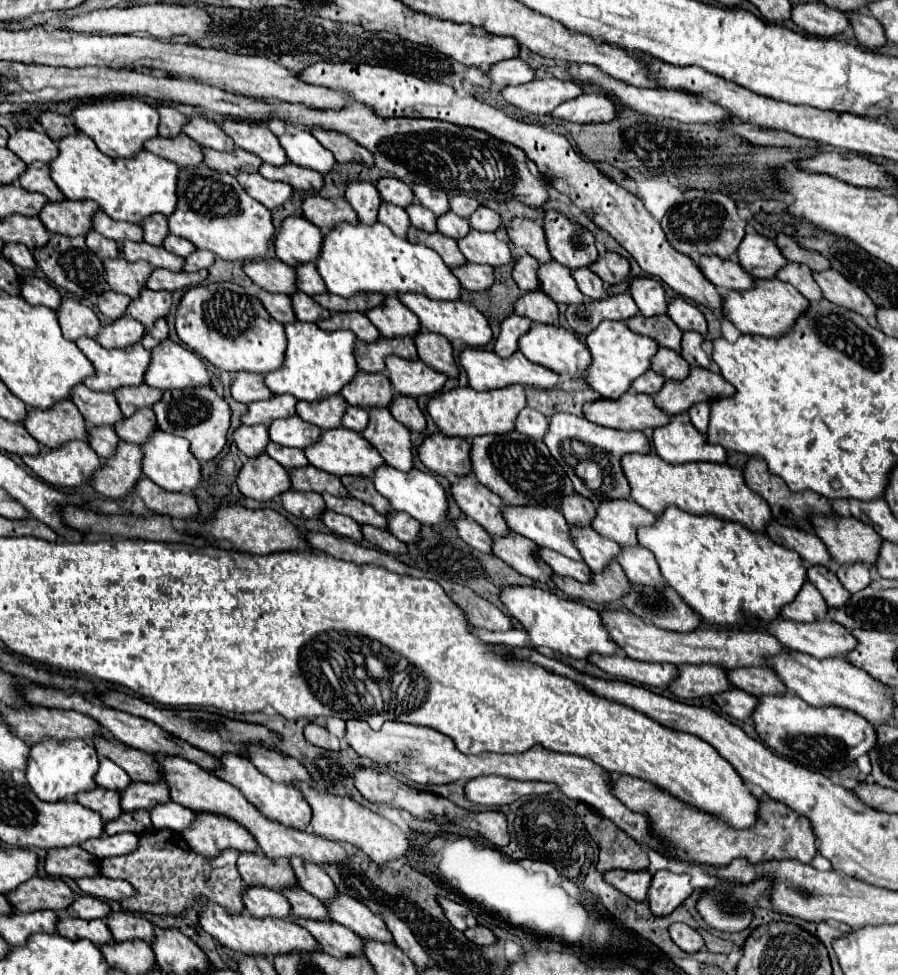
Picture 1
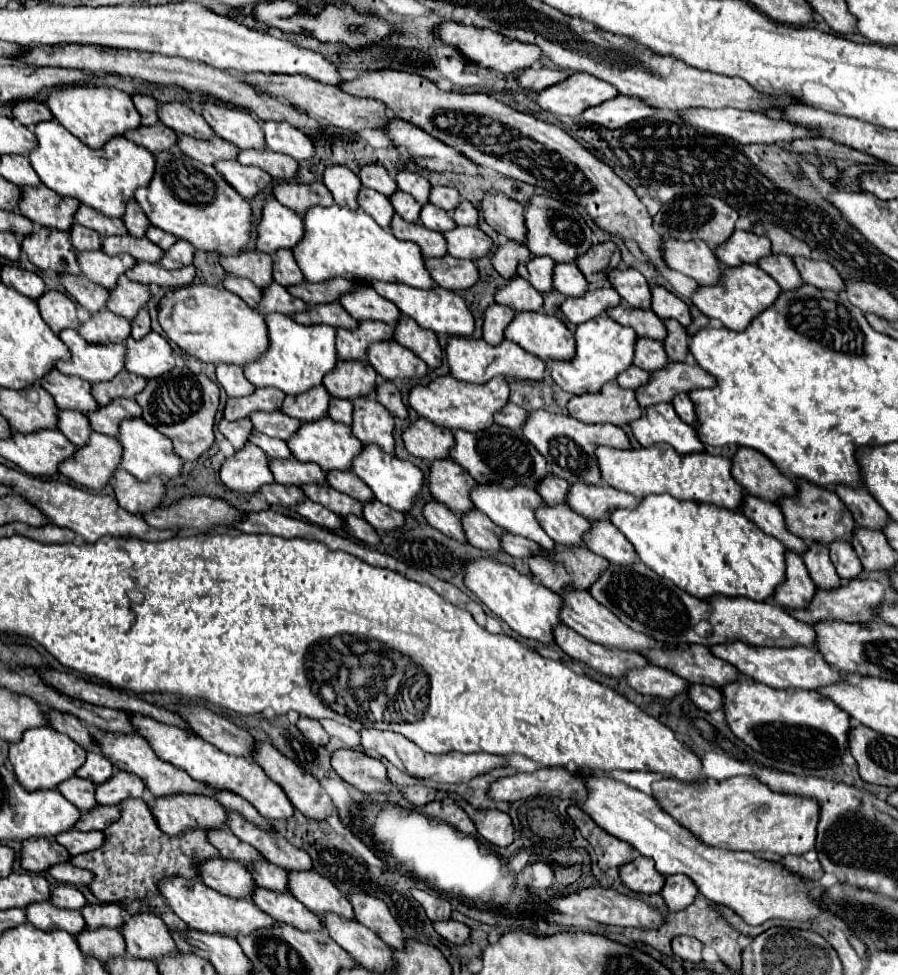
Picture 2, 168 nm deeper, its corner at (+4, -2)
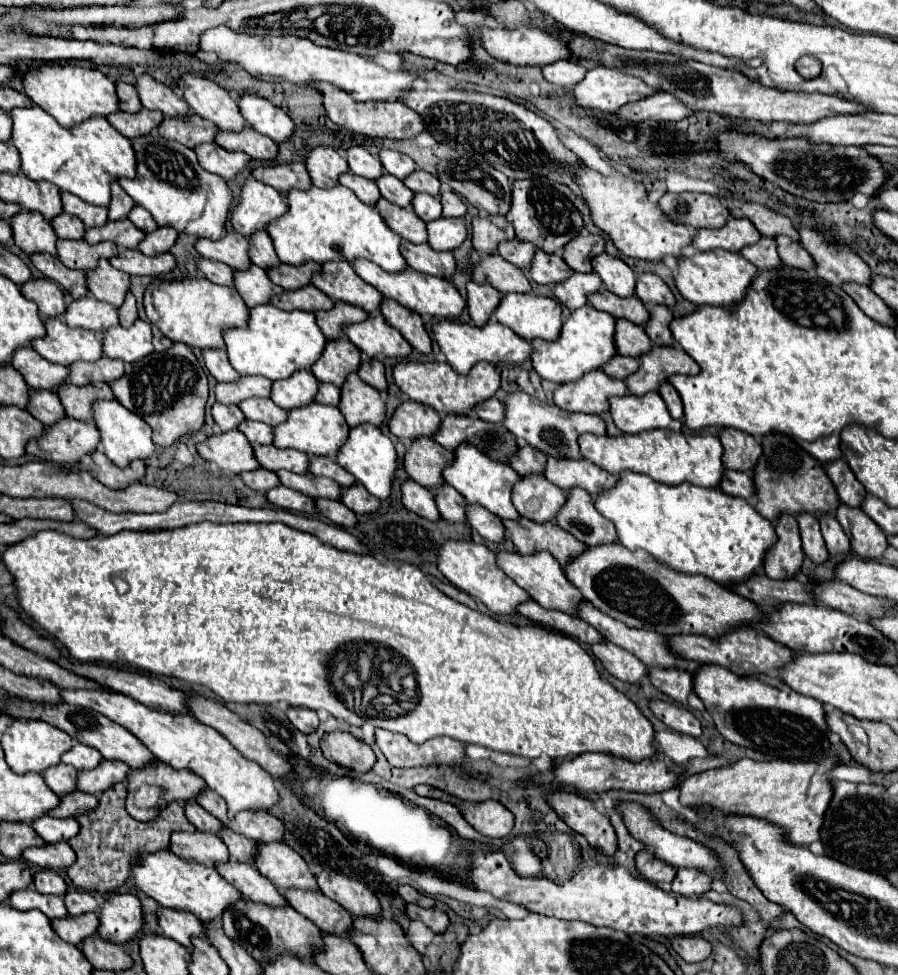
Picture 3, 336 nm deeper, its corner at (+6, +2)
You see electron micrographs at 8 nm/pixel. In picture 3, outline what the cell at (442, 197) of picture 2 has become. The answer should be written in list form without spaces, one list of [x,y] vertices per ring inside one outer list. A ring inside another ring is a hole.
[[[414,170],[410,176],[404,178],[404,184],[412,190],[412,192],[426,192],[432,194],[434,198],[440,196],[440,180],[424,170]]]

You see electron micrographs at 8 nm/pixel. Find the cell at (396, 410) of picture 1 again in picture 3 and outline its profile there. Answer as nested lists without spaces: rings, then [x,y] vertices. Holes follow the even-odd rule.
[[[362,356],[362,362],[358,366],[358,376],[368,382],[370,386],[374,386],[376,390],[384,392],[386,390],[386,376],[384,376],[384,366],[380,360],[376,358],[368,358],[368,356]]]

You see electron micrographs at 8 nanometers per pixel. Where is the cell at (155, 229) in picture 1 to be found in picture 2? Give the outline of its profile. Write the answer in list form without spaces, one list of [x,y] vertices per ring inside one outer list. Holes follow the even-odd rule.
[[[130,202],[126,206],[126,214],[124,214],[124,224],[128,228],[128,234],[134,236],[134,238],[144,238],[148,228],[150,228],[150,220],[148,216],[144,214],[144,210],[138,206],[138,202]]]

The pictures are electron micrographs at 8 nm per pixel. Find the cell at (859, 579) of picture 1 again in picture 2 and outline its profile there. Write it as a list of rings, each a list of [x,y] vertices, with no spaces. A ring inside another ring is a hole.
[[[830,544],[830,558],[844,582],[854,580],[862,572],[862,564],[850,544]]]

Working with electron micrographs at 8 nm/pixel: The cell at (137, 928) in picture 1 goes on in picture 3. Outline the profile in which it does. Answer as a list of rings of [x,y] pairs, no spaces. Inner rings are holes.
[[[68,890],[64,896],[64,904],[68,914],[72,916],[80,916],[84,912],[98,912],[96,898],[84,890]]]

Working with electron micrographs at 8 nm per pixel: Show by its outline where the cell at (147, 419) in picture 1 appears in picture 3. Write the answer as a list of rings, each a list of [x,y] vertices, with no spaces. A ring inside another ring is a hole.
[[[64,382],[58,386],[56,396],[60,398],[66,416],[78,418],[84,422],[92,422],[92,400],[110,400],[112,390],[104,382],[94,382],[86,386],[74,386]]]

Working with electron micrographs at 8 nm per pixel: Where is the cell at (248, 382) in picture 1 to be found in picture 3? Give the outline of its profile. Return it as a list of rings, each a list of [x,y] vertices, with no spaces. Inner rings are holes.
[[[208,348],[208,350],[202,350],[202,358],[204,358],[204,364],[206,364],[208,372],[218,382],[234,382],[234,380],[240,378],[240,374],[230,366],[224,348]]]

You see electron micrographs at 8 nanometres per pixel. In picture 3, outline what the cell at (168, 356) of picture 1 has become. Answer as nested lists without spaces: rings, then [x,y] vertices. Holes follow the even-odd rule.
[[[136,320],[132,328],[122,328],[122,326],[108,328],[102,334],[102,342],[104,342],[104,356],[118,358],[124,362],[140,360],[154,352],[152,330],[142,320]]]

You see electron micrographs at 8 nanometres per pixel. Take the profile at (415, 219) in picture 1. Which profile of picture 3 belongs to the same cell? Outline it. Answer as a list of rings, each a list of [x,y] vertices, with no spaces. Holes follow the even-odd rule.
[[[382,174],[380,180],[376,178],[376,186],[378,186],[380,194],[382,194],[386,200],[390,200],[390,202],[400,204],[400,206],[404,206],[404,208],[408,208],[408,206],[412,204],[412,196],[414,196],[412,190],[406,188],[404,182],[398,180],[398,178],[394,178],[392,174]]]

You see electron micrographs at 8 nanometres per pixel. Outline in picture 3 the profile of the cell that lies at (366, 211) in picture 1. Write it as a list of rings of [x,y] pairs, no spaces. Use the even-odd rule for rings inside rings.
[[[316,146],[306,158],[306,168],[314,186],[332,188],[338,184],[338,176],[348,170],[348,164],[334,148]]]

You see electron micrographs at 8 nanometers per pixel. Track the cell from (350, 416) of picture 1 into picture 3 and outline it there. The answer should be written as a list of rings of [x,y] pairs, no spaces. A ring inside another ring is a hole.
[[[324,382],[318,384],[318,392],[316,392],[316,396],[314,396],[314,402],[338,406],[338,400],[340,400],[340,388],[338,388],[338,386],[334,386],[334,384],[324,384]]]

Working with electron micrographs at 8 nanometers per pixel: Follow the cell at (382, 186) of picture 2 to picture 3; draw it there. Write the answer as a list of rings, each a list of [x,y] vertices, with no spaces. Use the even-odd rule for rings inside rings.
[[[350,146],[346,150],[346,160],[348,160],[350,170],[362,178],[376,180],[378,176],[382,176],[380,160],[372,156],[364,146]]]

